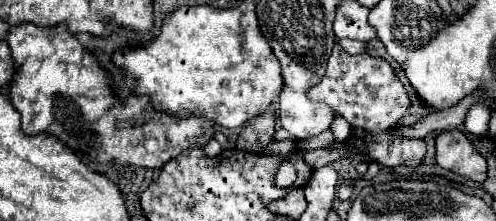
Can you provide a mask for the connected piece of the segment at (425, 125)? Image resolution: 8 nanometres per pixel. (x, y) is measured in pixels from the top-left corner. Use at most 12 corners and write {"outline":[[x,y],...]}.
{"outline":[[478,93],[446,111],[432,111],[410,127],[400,127],[398,137],[424,139],[430,131],[456,129]]}

